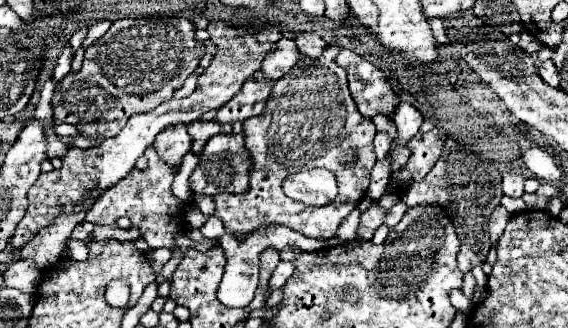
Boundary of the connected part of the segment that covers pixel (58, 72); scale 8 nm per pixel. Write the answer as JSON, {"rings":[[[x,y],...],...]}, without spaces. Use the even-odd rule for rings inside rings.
{"rings":[[[66,44],[58,56],[58,64],[54,68],[54,80],[60,80],[64,74],[68,74],[72,70],[72,60],[74,60],[72,48],[70,48],[70,44]]]}

